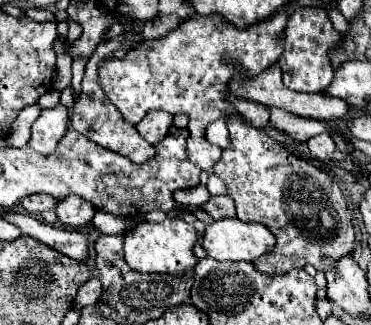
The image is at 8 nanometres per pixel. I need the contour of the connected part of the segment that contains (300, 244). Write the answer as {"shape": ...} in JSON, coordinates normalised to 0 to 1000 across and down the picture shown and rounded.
{"shape":[[[615,354],[609,385],[620,403],[620,452],[604,458],[598,489],[577,508],[577,538],[588,538],[604,569],[620,582],[620,606],[636,625],[636,668],[647,680],[679,680],[706,686],[728,698],[728,711],[744,723],[744,766],[701,791],[685,815],[706,840],[771,840],[782,828],[809,828],[819,815],[846,815],[857,834],[884,834],[900,822],[900,809],[943,785],[954,760],[954,692],[949,692],[949,655],[933,631],[933,612],[916,588],[916,575],[895,557],[895,538],[863,514],[852,514],[841,495],[814,489],[776,465],[760,440],[722,422],[706,397],[668,385],[647,354]]]}

